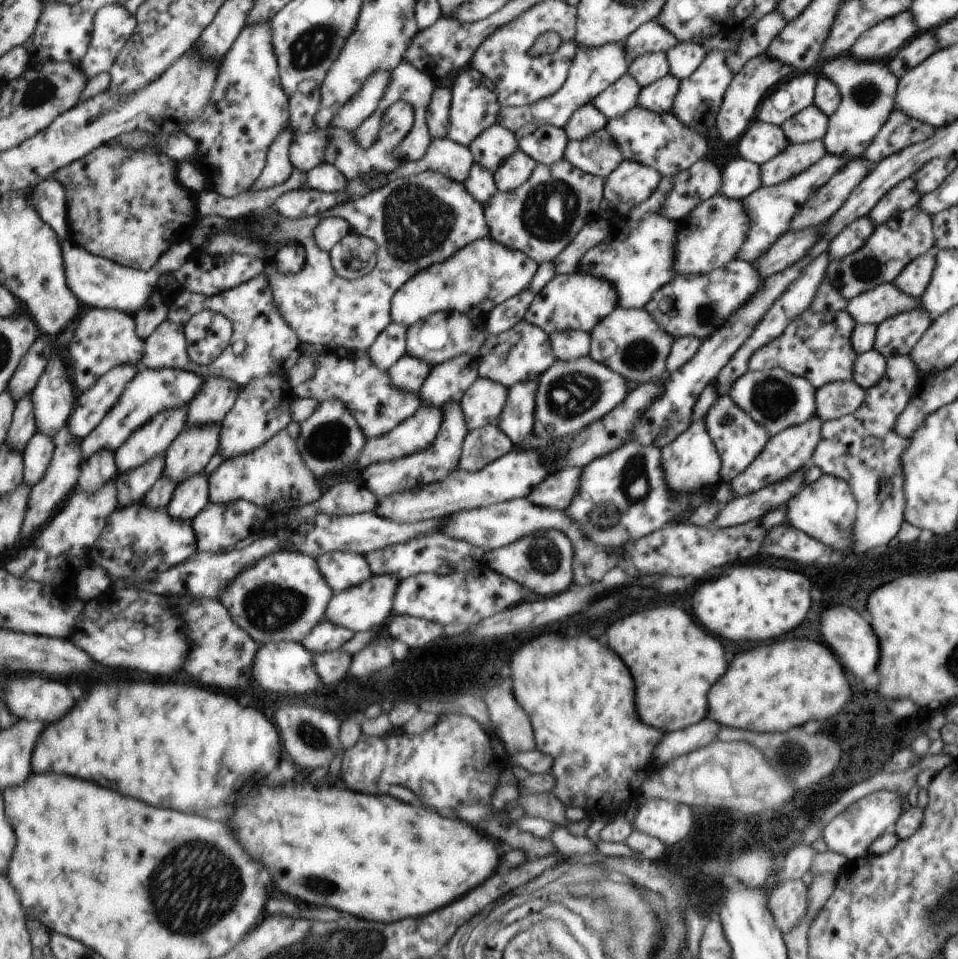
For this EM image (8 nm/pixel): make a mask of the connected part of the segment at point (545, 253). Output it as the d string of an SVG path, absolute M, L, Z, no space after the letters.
M565 159L550 165L536 164L530 178L509 192L495 191L484 203L489 236L522 252L535 264L552 262L553 258L573 240L573 236L591 220L601 200L601 184L598 176L570 166Z

